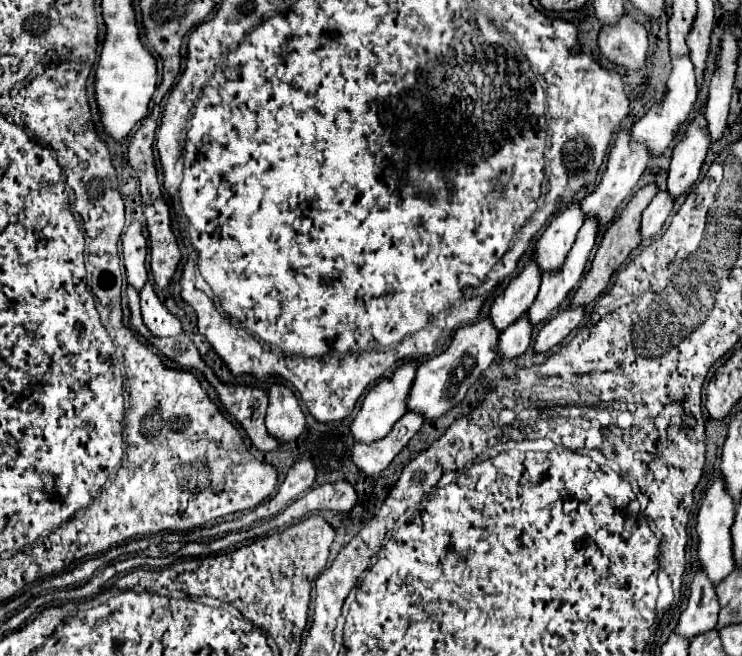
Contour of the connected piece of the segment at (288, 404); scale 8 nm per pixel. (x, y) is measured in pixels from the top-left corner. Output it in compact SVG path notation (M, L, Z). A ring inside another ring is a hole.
M273 384L269 388L265 426L269 436L279 440L279 444L297 440L305 430L305 414L293 392L283 384Z

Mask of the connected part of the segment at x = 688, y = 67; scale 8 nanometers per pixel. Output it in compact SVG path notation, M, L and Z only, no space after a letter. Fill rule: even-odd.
M689 58L673 60L673 70L667 80L667 94L657 106L653 106L641 120L635 122L631 130L633 140L643 144L651 156L661 156L671 146L671 142L679 136L679 132L683 132L683 128L687 126L689 116L695 108L695 100L697 100L697 88L695 88L695 74L693 74L691 60Z

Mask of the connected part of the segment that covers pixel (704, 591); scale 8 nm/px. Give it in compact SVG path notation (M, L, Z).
M697 572L695 580L691 582L687 608L681 612L675 634L691 640L699 634L705 634L707 630L713 630L717 624L717 612L719 612L719 602L715 588L711 588L703 572Z

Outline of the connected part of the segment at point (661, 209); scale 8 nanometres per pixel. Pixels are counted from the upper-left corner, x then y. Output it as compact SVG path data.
M657 192L657 196L649 202L649 206L645 208L643 218L641 218L641 238L643 240L659 236L671 208L673 208L671 194L669 192Z

